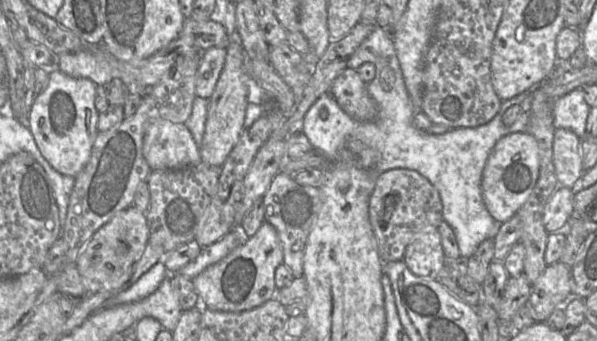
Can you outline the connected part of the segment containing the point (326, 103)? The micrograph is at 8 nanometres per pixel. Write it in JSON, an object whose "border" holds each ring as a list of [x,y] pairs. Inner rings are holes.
{"border":[[[376,25],[351,55],[347,67],[358,69],[365,62],[373,63],[376,68],[375,77],[368,84],[368,92],[378,105],[377,118],[369,122],[353,120],[330,93],[324,93],[306,113],[301,131],[314,149],[330,162],[354,159],[361,167],[377,173],[404,168],[415,170],[424,176],[439,192],[443,220],[455,233],[461,258],[467,260],[482,241],[496,236],[501,225],[485,207],[481,188],[482,172],[490,152],[500,138],[527,130],[527,112],[522,111],[511,126],[505,126],[502,117],[516,104],[525,104],[526,110],[532,89],[502,101],[498,113],[486,124],[429,134],[413,124],[416,110],[408,95],[389,29]],[[322,108],[328,112],[324,120],[319,115]]]}

